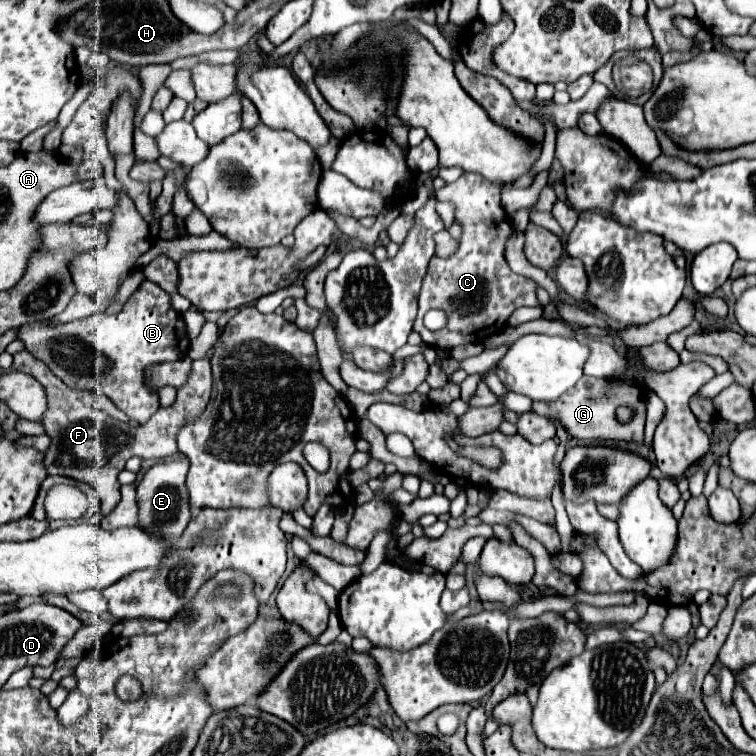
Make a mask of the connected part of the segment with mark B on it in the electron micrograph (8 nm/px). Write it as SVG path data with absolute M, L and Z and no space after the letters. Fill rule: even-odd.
M144 280L118 316L96 312L62 326L28 324L20 328L18 338L24 340L26 350L38 360L44 360L66 386L102 392L128 418L146 424L158 410L158 392L146 382L146 368L152 364L174 362L182 358L190 346L186 324L182 326L182 316L172 310L168 298L170 296L158 288L158 284Z

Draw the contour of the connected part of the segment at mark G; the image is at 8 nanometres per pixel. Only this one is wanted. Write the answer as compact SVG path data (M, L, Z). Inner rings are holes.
M584 376L558 404L534 404L534 412L546 418L560 418L562 426L568 430L572 438L578 438L582 442L594 442L594 440L634 440L642 442L644 440L644 420L646 420L646 402L644 402L644 392L638 392L632 384L622 384L614 396L606 398L606 384L602 384L602 378L590 378ZM618 406L628 406L634 410L634 416L630 422L618 422L616 418L616 408Z

